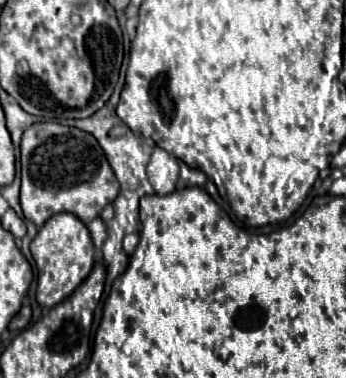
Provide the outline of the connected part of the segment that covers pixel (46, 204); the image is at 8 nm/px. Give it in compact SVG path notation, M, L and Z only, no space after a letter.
M56 122L32 124L22 134L20 154L20 206L24 216L38 228L58 212L70 212L84 224L90 224L120 192L120 184L106 162L98 140L80 128L68 128Z

